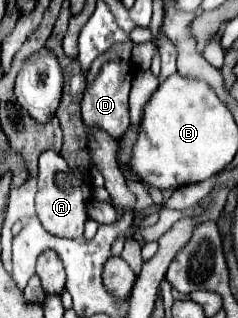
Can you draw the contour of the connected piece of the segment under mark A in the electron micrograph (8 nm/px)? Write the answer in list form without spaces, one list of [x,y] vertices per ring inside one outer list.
[[[45,151],[39,157],[39,191],[37,191],[37,215],[43,223],[43,227],[49,233],[59,233],[59,237],[81,237],[83,235],[83,225],[87,221],[85,213],[85,199],[83,199],[83,185],[79,175],[73,175],[69,169],[67,161],[55,153],[55,151]]]

